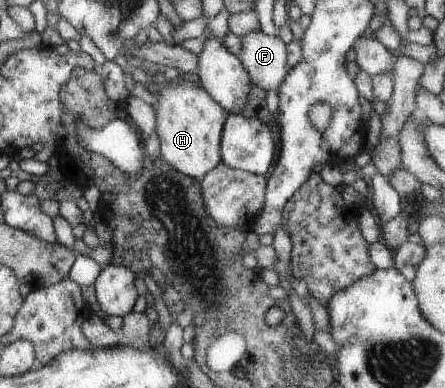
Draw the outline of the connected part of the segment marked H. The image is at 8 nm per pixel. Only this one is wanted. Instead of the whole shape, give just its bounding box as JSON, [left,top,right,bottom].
[152,76,228,179]

